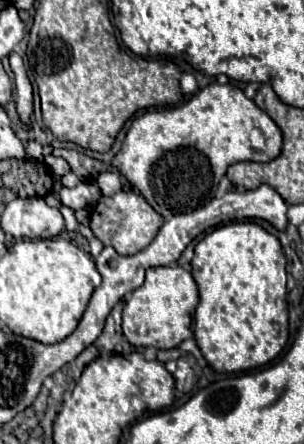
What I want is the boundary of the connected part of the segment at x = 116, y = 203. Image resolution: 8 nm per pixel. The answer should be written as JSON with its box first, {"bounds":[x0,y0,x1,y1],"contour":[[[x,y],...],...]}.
{"bounds":[91,191,161,255],"contour":[[[119,191],[113,197],[101,197],[91,211],[91,231],[97,239],[103,241],[103,245],[115,247],[119,255],[135,255],[137,251],[145,249],[155,239],[161,225],[161,215],[141,195],[135,195],[133,191]]]}

